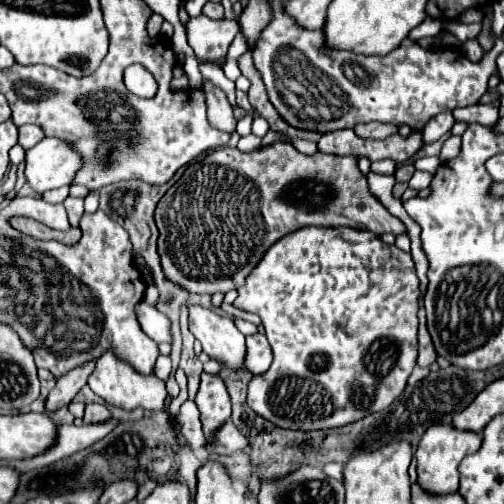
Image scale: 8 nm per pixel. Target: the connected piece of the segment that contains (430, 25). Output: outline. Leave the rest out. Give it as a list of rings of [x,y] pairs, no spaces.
[[[427,16],[427,18],[418,25],[418,28],[414,28],[414,30],[409,33],[408,37],[415,41],[419,41],[425,37],[436,37],[442,29],[442,21]]]

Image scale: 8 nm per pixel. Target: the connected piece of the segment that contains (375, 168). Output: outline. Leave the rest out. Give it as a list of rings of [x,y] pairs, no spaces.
[[[384,159],[371,164],[371,171],[380,174],[394,174],[396,170],[396,163],[390,159]]]

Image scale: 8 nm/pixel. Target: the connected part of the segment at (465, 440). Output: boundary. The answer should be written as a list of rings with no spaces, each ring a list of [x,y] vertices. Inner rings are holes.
[[[436,424],[430,426],[422,440],[418,442],[416,460],[418,460],[418,484],[428,494],[452,494],[458,490],[458,464],[468,454],[474,454],[482,444],[480,434],[456,430],[450,424]]]

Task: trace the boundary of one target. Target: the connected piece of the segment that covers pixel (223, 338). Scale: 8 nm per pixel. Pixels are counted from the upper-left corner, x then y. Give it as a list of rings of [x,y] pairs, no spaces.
[[[200,304],[188,306],[190,332],[200,340],[210,358],[224,362],[224,366],[244,366],[244,334],[234,326],[234,320],[220,316]]]

